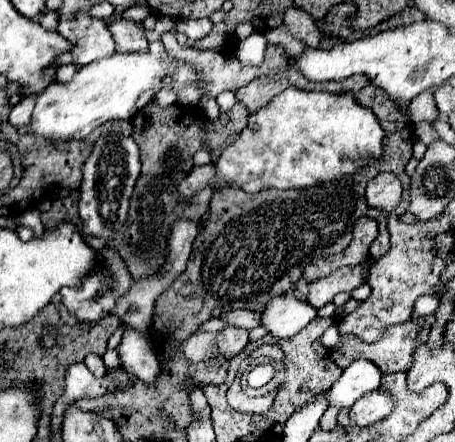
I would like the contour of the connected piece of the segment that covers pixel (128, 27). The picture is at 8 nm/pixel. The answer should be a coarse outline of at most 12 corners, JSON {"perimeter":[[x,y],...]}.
{"perimeter":[[116,20],[108,28],[116,52],[148,50],[134,20]]}

